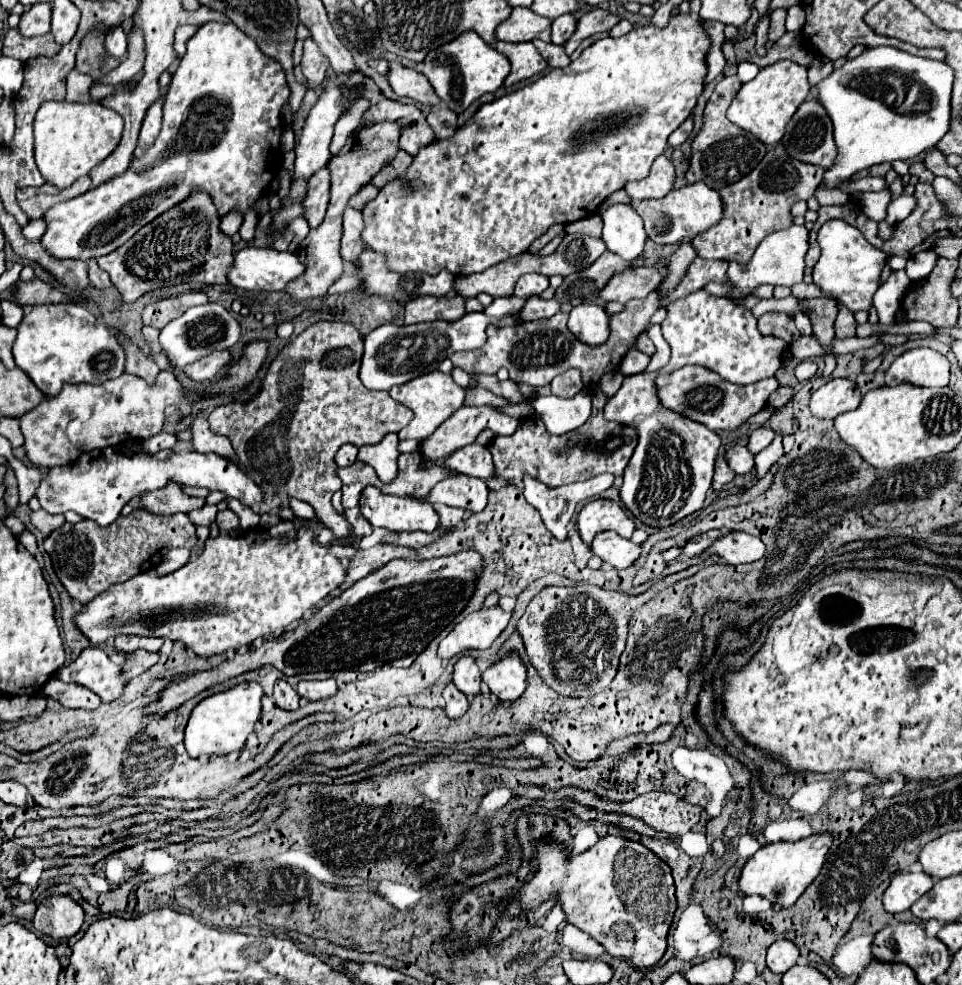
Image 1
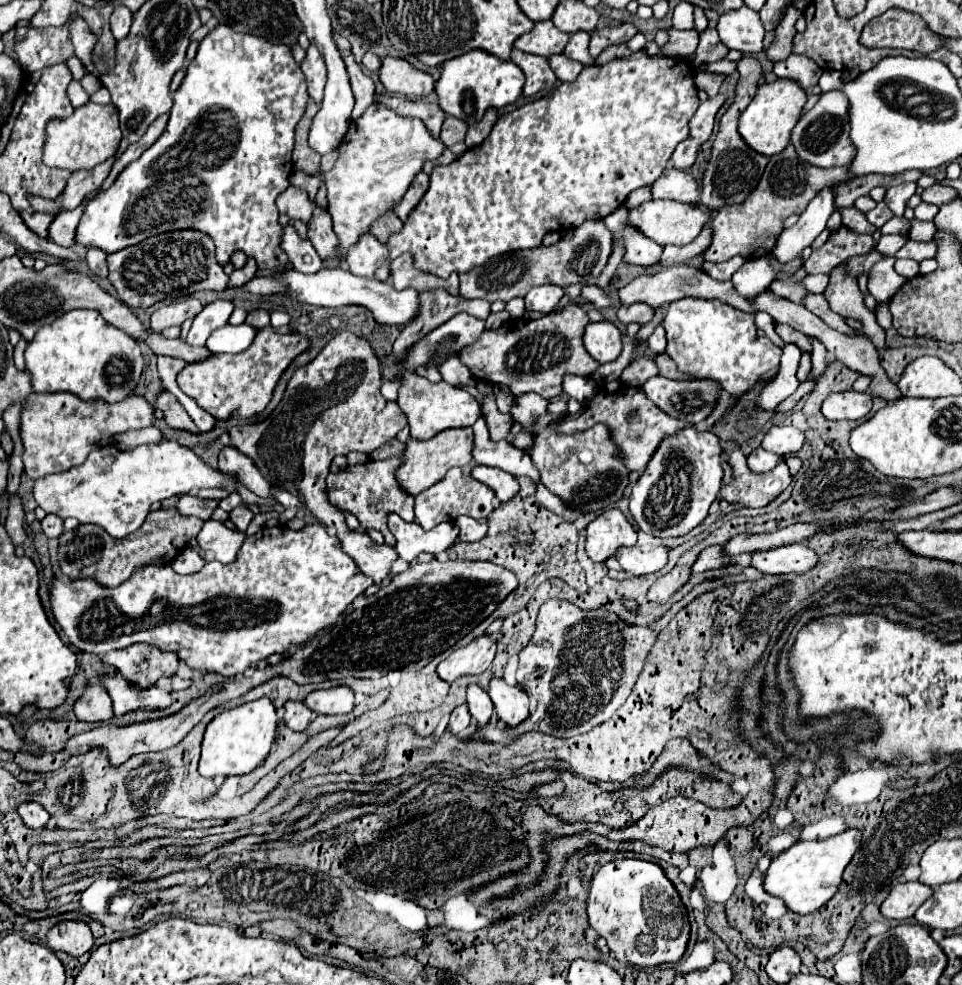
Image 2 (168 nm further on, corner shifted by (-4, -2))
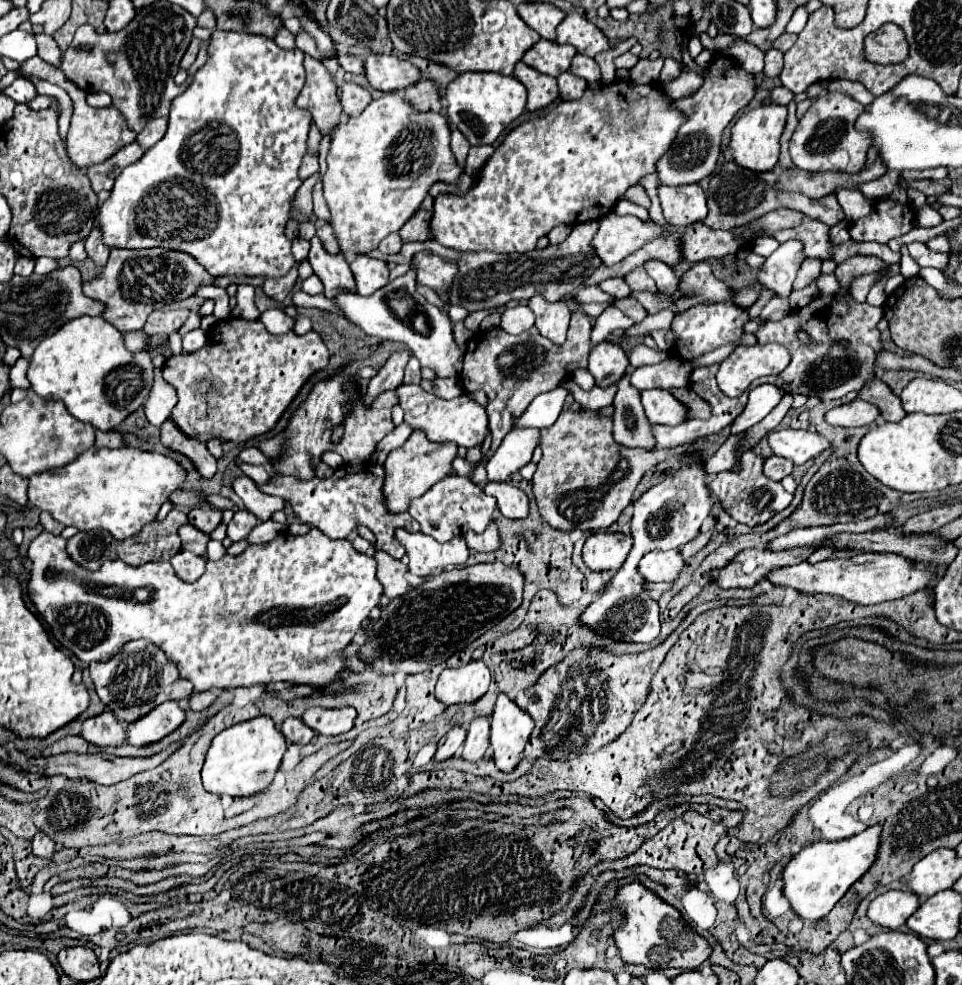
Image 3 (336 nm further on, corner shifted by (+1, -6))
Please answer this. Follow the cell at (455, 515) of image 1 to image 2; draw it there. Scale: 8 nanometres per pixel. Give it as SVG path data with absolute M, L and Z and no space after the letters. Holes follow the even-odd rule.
M455 518L455 524L459 526L459 540L465 540L465 542L475 542L475 540L481 540L487 532L487 522L479 522L479 520L473 520L473 518Z

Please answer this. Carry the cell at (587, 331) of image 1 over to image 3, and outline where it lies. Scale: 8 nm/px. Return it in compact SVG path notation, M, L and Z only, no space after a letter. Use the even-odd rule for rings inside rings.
M600 342L598 346L592 348L590 352L590 362L588 362L588 370L596 380L596 386L600 388L608 388L612 384L616 384L626 372L628 372L628 356L626 352L610 342Z

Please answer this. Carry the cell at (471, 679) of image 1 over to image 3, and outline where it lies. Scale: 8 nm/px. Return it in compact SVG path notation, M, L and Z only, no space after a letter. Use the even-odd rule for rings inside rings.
M480 716L476 720L472 720L470 728L468 728L468 736L464 740L464 746L462 746L462 760L468 760L468 762L478 762L484 758L484 752L488 748L488 742L490 742L490 722L488 718Z

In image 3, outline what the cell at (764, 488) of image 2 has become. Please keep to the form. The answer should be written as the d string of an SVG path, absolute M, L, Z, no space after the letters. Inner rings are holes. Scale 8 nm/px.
M750 450L742 456L740 472L730 472L730 470L720 472L710 484L710 492L722 502L726 512L732 518L736 518L740 524L746 524L750 528L768 522L776 512L788 508L792 502L792 494L788 494L780 482L774 482L764 476L762 464L764 464L764 458Z

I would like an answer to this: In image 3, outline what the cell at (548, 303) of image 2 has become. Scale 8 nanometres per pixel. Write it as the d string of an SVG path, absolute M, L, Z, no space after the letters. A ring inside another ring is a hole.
M542 296L530 298L528 308L536 314L536 328L538 332L552 340L554 344L564 344L566 340L566 330L568 330L568 322L570 322L570 308L566 306L566 302L558 300L558 302L546 302Z

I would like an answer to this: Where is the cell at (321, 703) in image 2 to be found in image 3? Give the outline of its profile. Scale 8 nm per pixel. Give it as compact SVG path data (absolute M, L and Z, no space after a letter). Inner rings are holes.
M308 708L302 716L304 724L310 726L314 732L324 736L338 736L352 730L356 718L354 708L340 708L340 710L324 710L324 708Z

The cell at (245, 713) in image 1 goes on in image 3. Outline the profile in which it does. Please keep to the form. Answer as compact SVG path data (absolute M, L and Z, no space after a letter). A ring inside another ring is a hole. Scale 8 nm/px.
M258 716L254 720L236 724L224 732L220 732L206 754L206 762L202 768L204 788L212 794L228 794L228 796L252 796L264 792L282 762L286 752L286 740L276 730L274 722L268 716Z

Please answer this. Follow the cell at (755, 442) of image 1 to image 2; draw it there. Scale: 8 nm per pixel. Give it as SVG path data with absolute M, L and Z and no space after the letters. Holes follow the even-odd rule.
M771 426L769 432L765 434L761 446L767 452L779 454L779 456L787 456L787 454L795 454L805 442L805 432L793 428L793 426Z

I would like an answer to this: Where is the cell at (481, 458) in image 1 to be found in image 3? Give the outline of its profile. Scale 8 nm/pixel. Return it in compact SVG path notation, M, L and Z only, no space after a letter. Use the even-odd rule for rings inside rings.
M488 482L484 486L484 492L494 496L498 500L498 508L502 512L502 516L510 518L510 520L520 520L528 516L528 496L524 494L524 490L508 484L508 482Z

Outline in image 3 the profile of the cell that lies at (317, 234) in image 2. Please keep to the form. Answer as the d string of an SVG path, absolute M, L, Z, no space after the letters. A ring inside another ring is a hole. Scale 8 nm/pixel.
M318 236L312 238L308 262L310 262L314 274L322 280L326 298L334 298L334 294L338 294L338 290L356 292L354 276L350 274L350 266L344 260L344 256L342 254L336 254L336 256L328 254Z

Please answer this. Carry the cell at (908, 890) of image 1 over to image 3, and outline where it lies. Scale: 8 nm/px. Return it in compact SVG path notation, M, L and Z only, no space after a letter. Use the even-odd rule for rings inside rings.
M890 890L870 902L868 918L882 928L900 928L920 906L920 900L910 890Z

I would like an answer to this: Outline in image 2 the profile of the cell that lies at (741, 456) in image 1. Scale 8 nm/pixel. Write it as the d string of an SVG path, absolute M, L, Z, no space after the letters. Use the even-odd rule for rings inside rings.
M757 448L747 456L747 466L753 472L769 472L771 466L777 464L777 460L779 460L777 454L771 454L771 452L763 450L763 448Z

